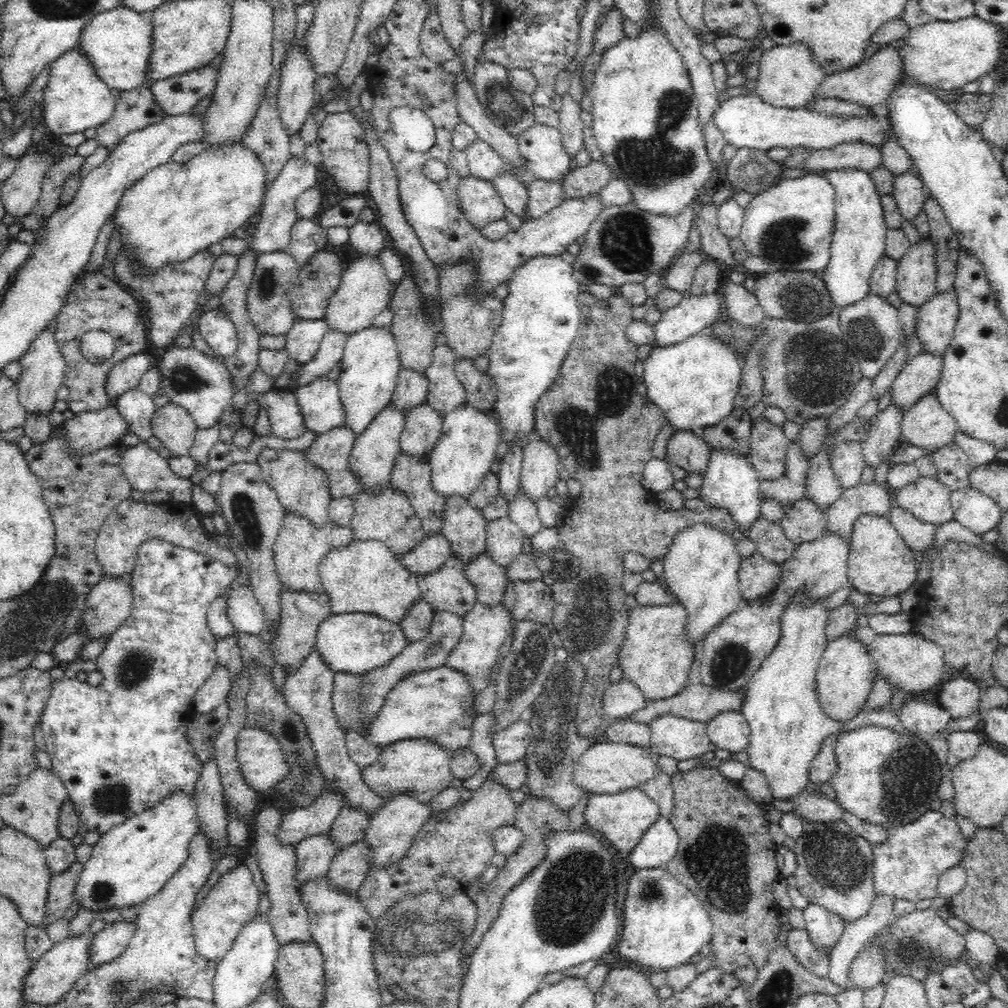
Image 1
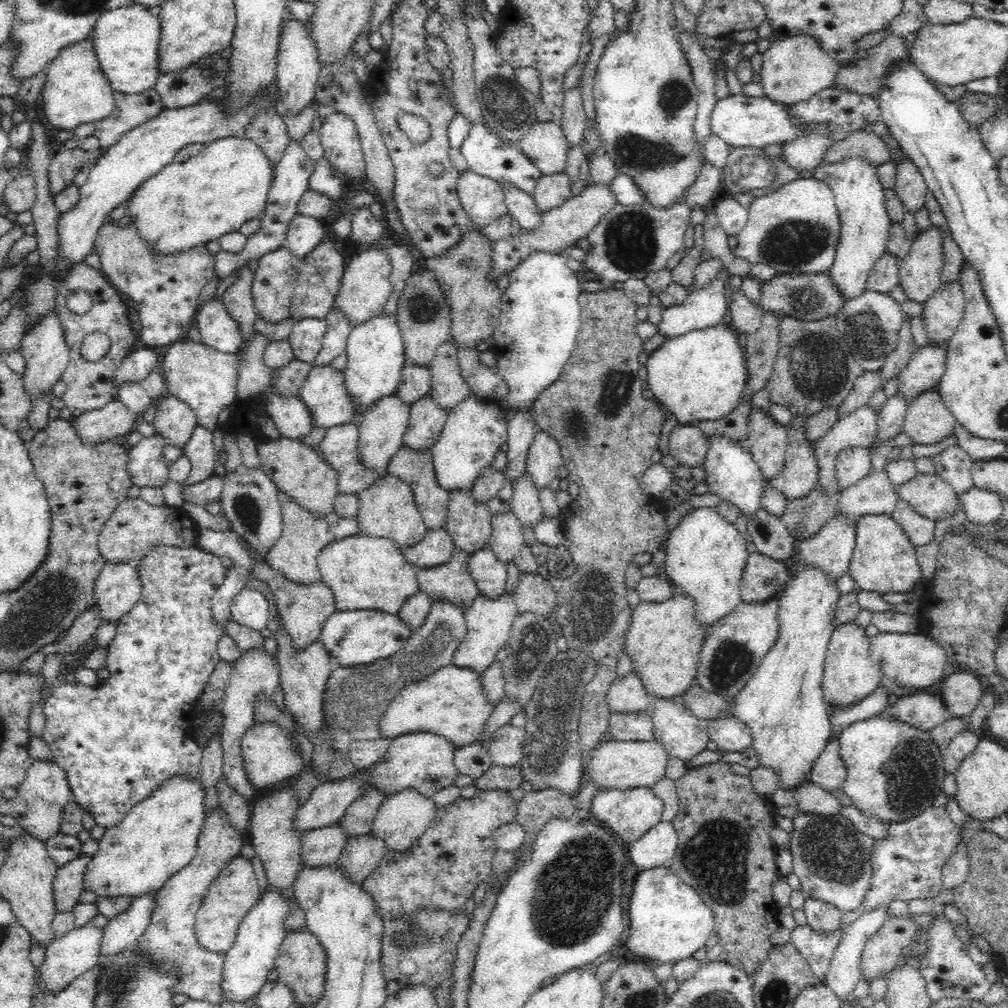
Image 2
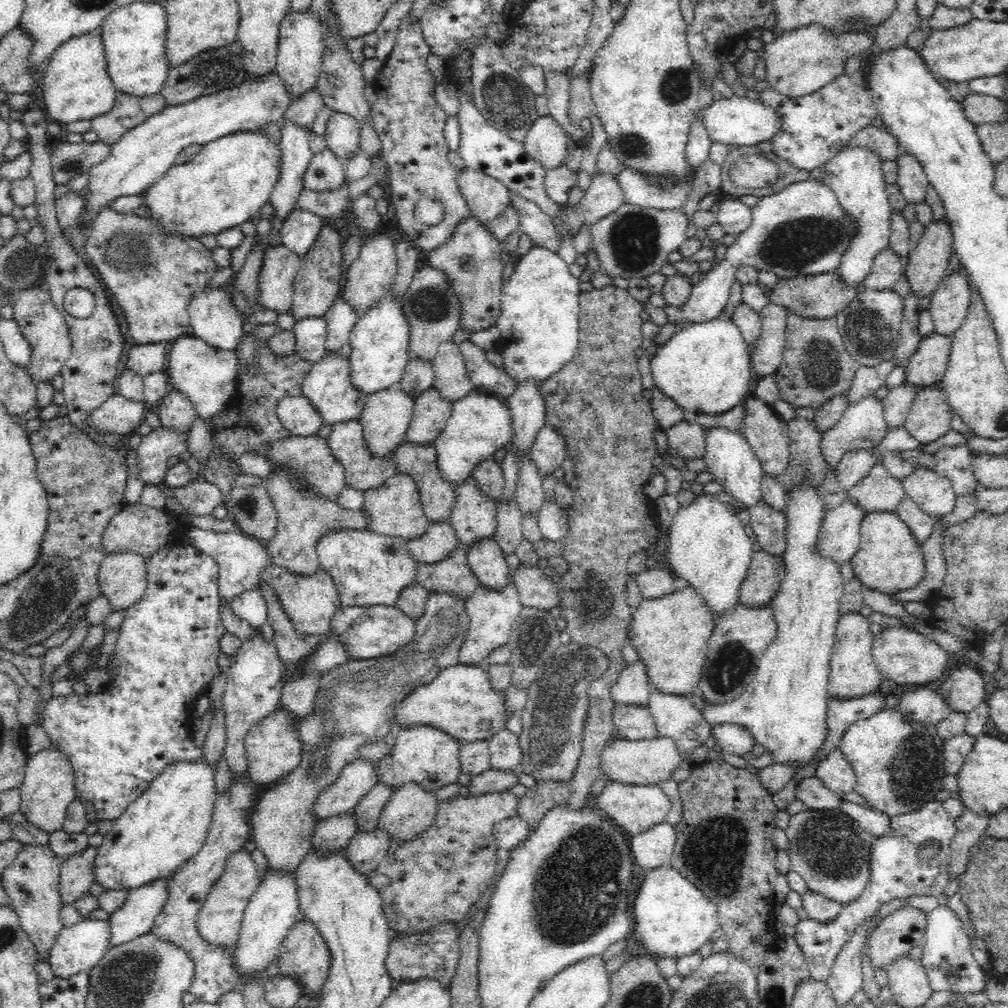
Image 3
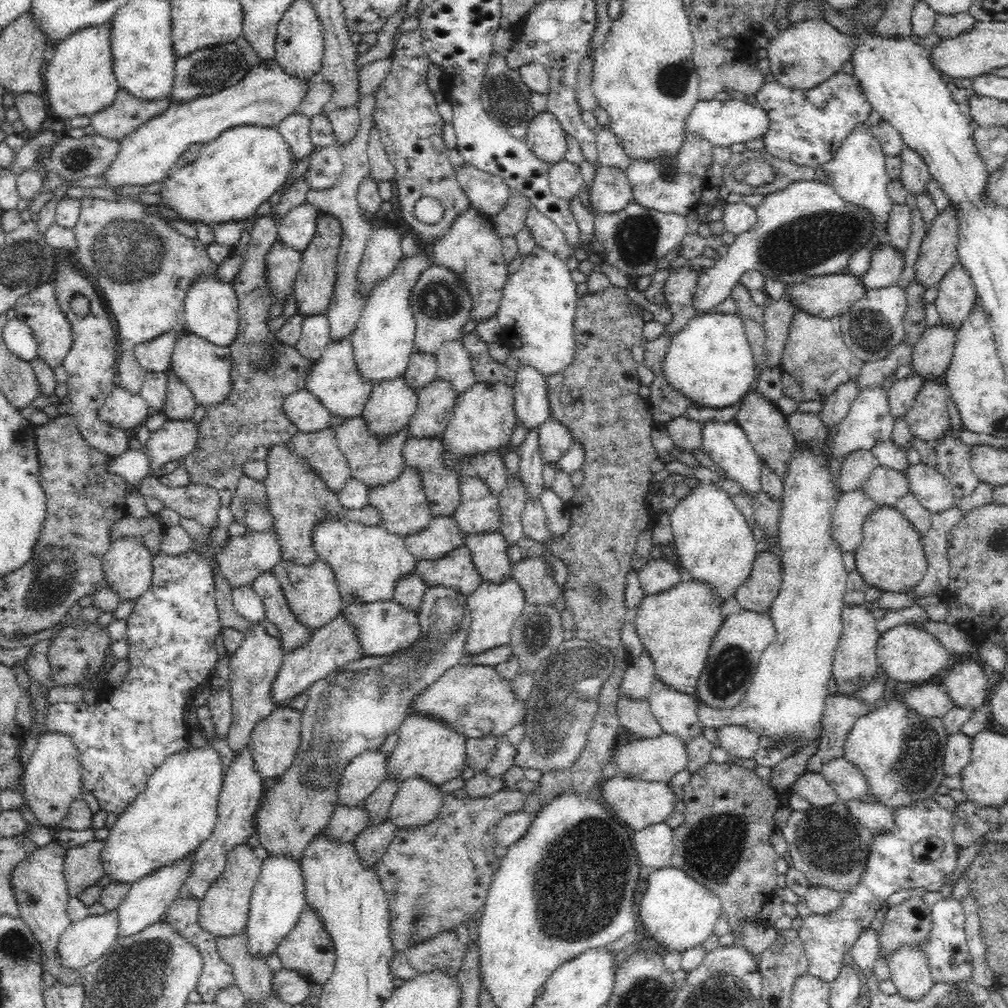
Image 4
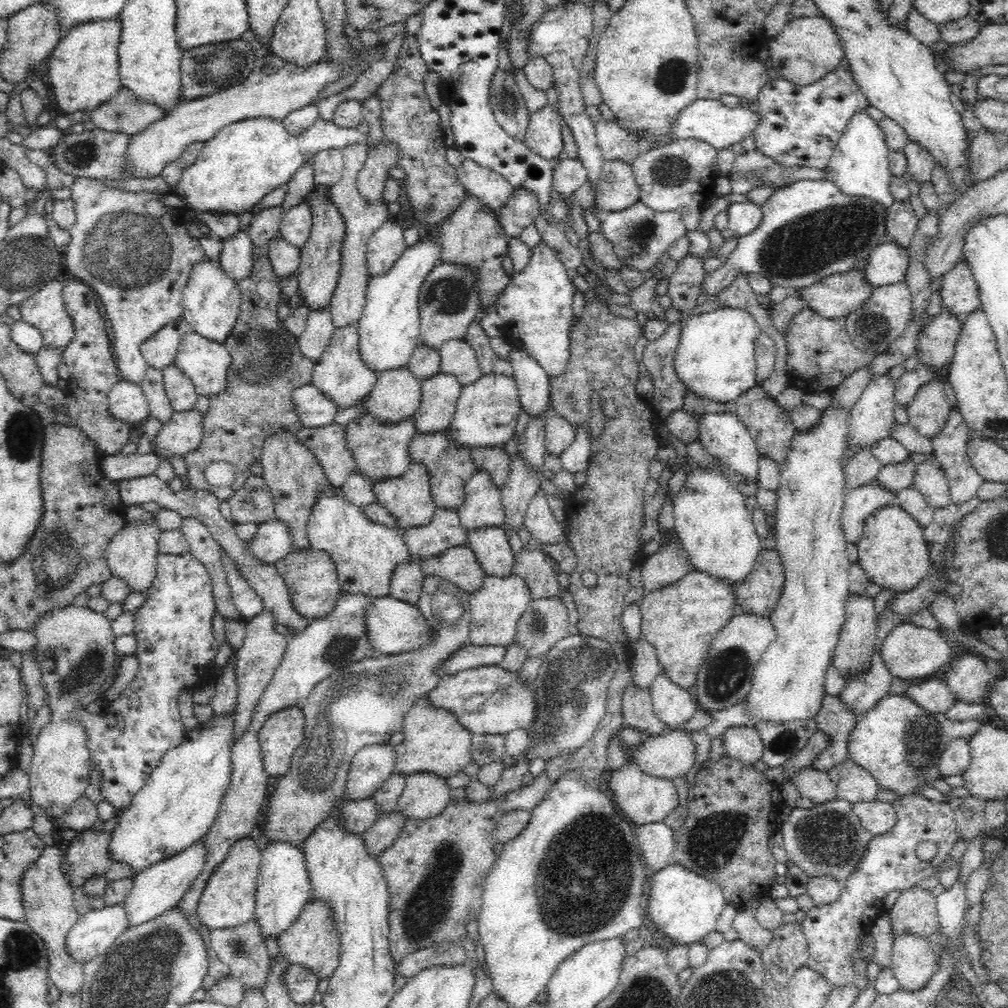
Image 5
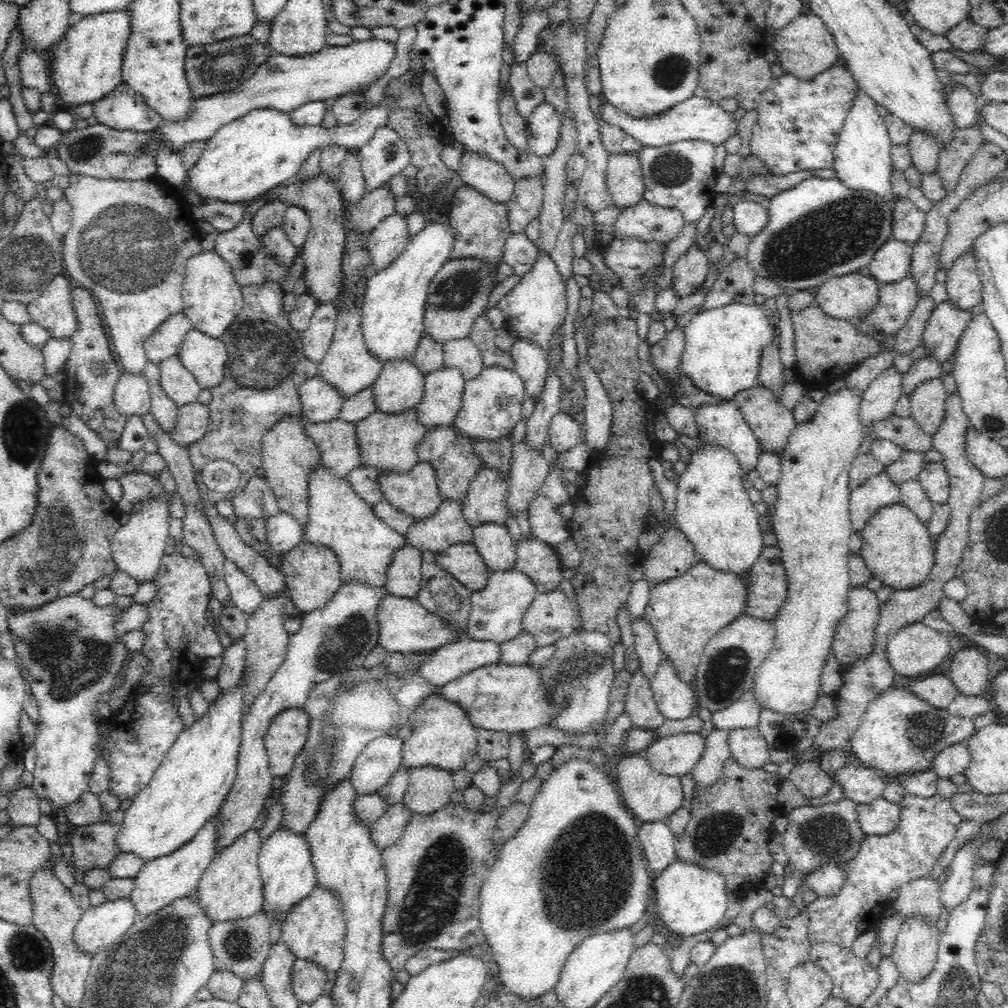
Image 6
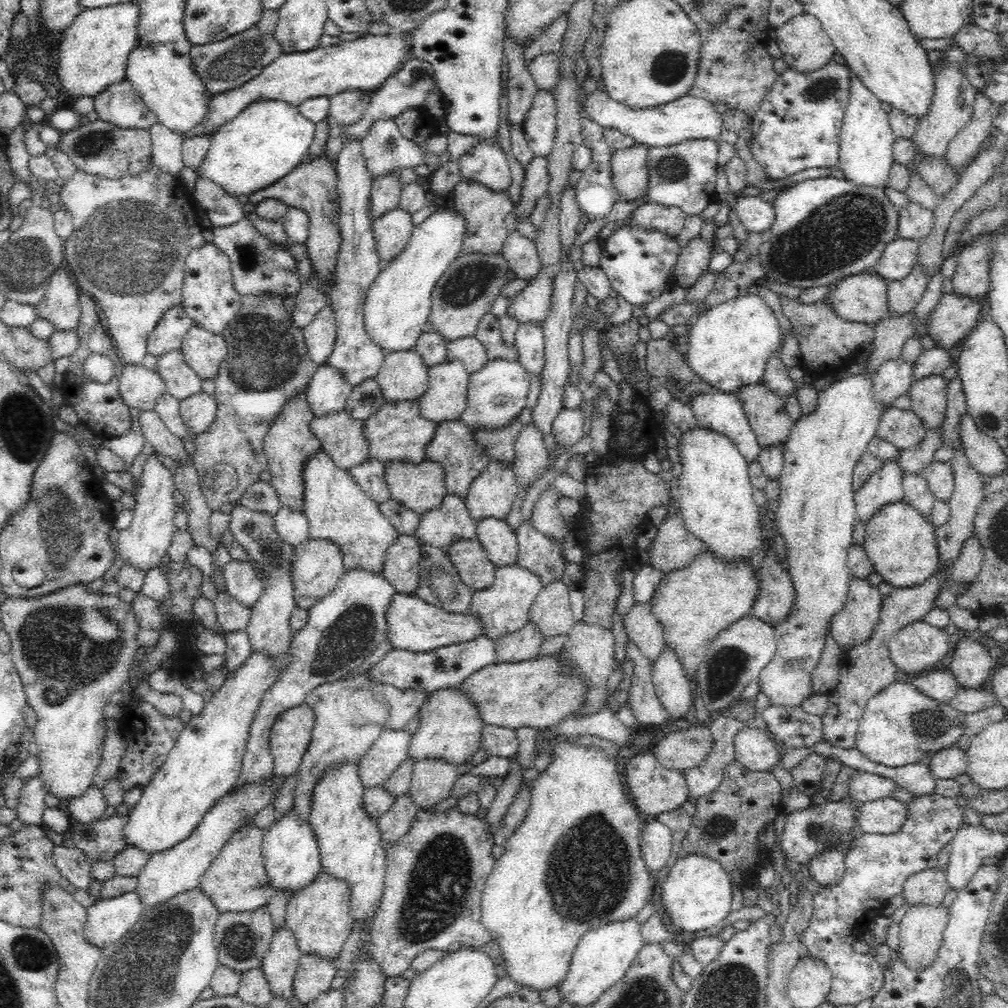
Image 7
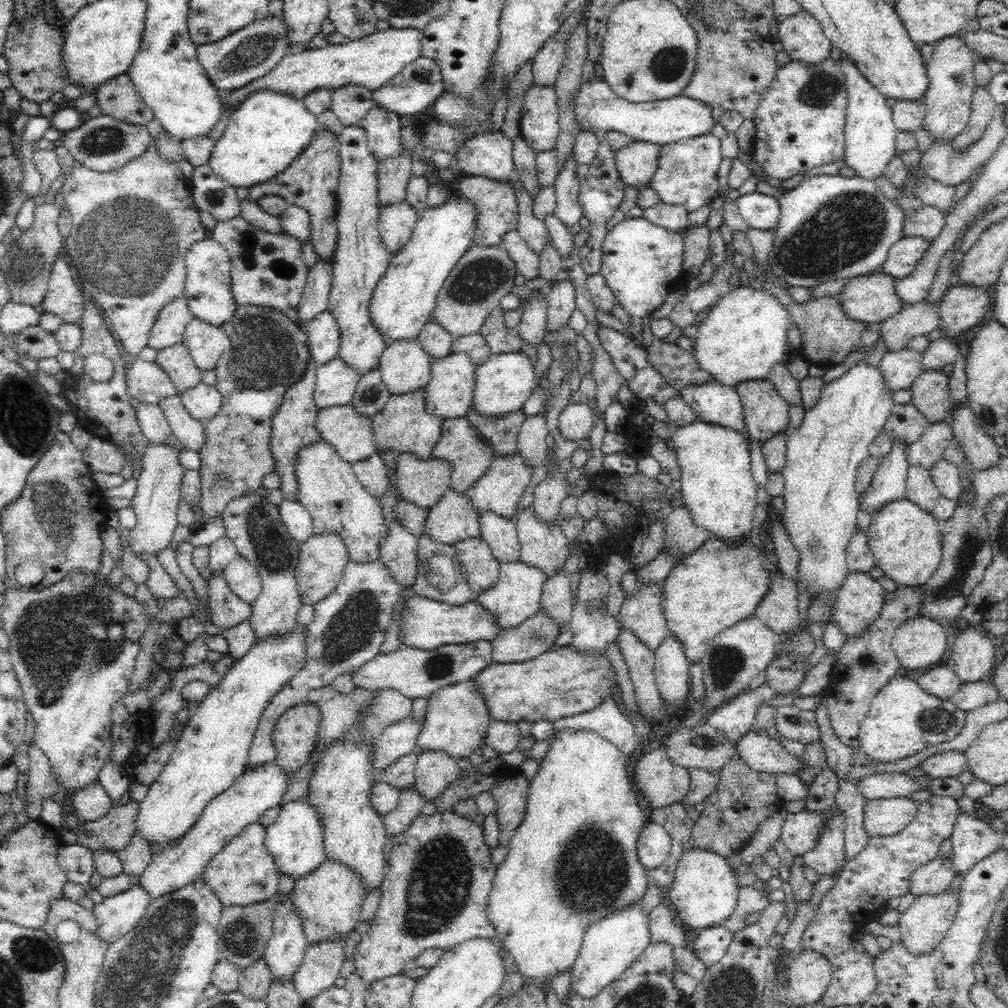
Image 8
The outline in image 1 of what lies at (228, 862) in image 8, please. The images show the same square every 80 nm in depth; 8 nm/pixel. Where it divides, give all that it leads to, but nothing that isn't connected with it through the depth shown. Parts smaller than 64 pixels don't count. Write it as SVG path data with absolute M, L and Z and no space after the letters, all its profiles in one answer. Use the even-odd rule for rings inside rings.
M245 864L221 874L209 889L202 904L193 912L192 926L196 950L200 956L210 961L219 961L231 949L240 928L254 918L258 912L258 896L260 891L252 879L252 872Z

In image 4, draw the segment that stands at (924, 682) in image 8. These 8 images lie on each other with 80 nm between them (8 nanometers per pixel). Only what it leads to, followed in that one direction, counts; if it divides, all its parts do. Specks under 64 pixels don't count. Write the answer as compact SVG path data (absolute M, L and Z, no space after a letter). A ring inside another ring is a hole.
M931 683L908 690L903 702L912 713L925 718L942 718L956 706L942 684Z

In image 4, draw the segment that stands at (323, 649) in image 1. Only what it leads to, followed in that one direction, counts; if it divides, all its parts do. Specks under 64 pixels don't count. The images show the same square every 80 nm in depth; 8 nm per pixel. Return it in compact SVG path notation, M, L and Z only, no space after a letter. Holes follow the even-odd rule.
M393 598L357 605L346 605L347 620L351 622L362 645L364 656L394 655L415 644L423 633L419 613L408 610Z

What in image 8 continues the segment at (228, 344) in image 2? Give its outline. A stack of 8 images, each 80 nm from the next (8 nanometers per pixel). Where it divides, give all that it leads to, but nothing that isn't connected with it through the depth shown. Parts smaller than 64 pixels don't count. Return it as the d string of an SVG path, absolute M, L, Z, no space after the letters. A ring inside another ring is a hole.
M209 234L190 246L185 255L185 264L187 275L185 295L190 312L212 326L221 327L232 318L237 309L232 297L231 261L227 251Z

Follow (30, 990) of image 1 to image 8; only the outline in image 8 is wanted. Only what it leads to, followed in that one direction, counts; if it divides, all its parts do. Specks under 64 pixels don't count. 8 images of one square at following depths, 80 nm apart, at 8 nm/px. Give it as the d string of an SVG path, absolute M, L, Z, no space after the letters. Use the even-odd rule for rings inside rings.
M138 880L128 890L98 899L92 907L98 923L97 933L110 943L122 938L138 926L151 900Z

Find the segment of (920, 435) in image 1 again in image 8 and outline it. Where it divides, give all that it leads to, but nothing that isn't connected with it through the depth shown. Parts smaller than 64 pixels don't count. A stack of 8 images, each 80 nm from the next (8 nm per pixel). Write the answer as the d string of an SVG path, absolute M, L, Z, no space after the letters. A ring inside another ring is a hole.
M924 368L912 382L913 405L927 418L929 424L949 420L953 406L949 376L941 370Z

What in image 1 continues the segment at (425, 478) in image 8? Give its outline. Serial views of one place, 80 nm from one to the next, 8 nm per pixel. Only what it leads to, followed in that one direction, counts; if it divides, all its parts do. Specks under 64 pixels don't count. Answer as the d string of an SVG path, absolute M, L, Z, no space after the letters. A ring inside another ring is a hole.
M390 484L378 492L362 490L354 499L355 511L349 525L357 540L381 540L393 554L401 557L427 535L406 493L392 488Z

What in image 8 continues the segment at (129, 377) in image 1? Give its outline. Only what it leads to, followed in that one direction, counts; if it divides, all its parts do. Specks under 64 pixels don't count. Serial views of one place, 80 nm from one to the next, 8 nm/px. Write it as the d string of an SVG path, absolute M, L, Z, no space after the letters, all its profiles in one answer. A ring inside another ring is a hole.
M185 294L174 298L172 302L165 303L158 312L147 344L158 351L182 343L186 325L192 317Z

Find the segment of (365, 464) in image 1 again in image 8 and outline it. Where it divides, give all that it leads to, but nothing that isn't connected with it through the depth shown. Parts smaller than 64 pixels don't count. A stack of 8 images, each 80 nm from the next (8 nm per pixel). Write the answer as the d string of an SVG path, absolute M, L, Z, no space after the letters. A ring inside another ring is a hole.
M412 338L392 341L383 351L378 367L391 394L404 394L425 388L431 379L432 361L418 338Z

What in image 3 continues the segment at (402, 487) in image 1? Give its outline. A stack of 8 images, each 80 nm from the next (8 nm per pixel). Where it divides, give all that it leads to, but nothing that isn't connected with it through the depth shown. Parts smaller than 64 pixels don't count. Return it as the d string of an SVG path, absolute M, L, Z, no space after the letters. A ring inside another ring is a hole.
M405 440L394 452L393 461L399 472L409 474L416 481L416 487L420 491L420 500L424 514L430 522L447 521L454 506L456 491L455 486L444 479L440 474L437 463L437 450L433 442L426 444L414 444Z

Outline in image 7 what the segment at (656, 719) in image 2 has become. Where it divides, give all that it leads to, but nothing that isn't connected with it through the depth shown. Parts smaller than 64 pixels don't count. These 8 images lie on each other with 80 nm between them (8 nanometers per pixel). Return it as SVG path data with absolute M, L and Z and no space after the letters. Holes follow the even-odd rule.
M664 646L653 663L653 682L656 695L671 719L691 716L693 680L686 677L684 667L671 646Z

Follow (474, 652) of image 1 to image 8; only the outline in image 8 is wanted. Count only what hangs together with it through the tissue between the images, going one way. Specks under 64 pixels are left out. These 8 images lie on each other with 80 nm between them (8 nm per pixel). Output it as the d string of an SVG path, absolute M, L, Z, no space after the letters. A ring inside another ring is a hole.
M520 560L502 562L499 564L498 580L488 590L478 593L475 601L495 614L502 629L512 628L541 610L543 586L547 578L543 570Z

